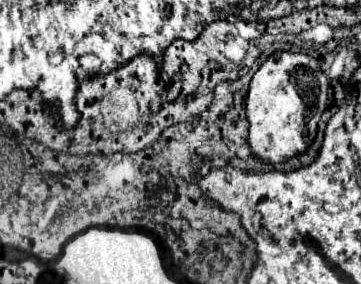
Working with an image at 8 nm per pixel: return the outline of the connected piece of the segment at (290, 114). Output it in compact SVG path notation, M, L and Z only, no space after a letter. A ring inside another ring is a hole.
M278 52L270 56L254 74L246 98L246 116L250 124L248 144L252 156L268 164L282 164L302 156L316 140L318 122L328 106L328 78L316 58L308 54Z

